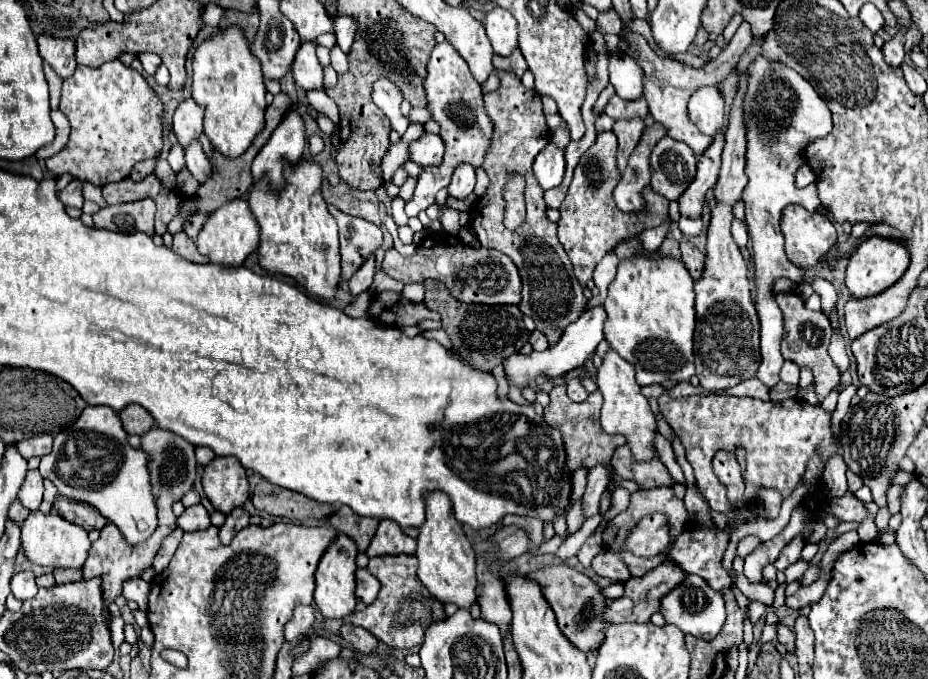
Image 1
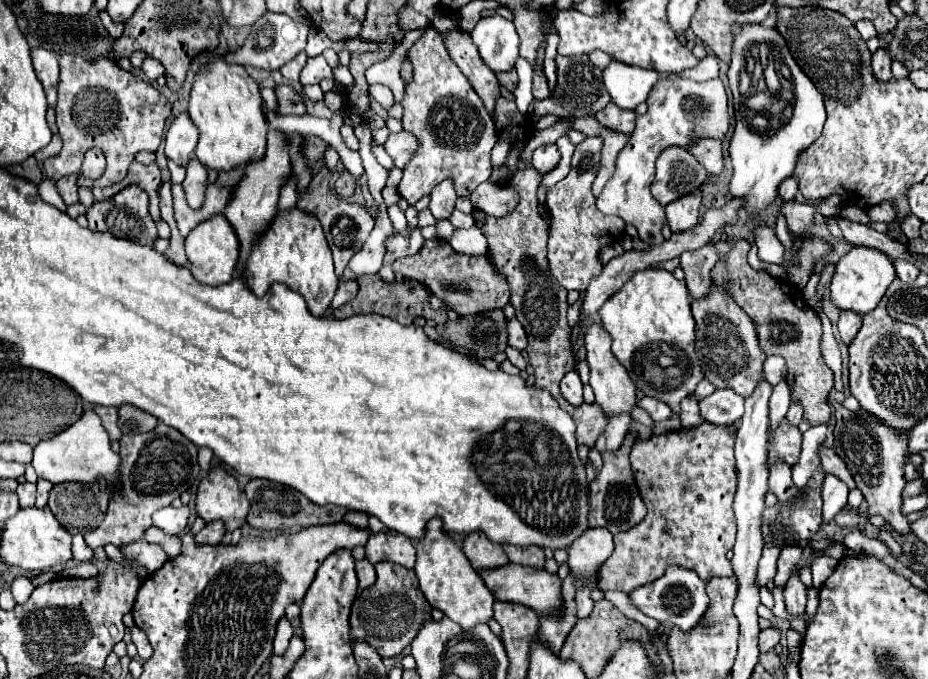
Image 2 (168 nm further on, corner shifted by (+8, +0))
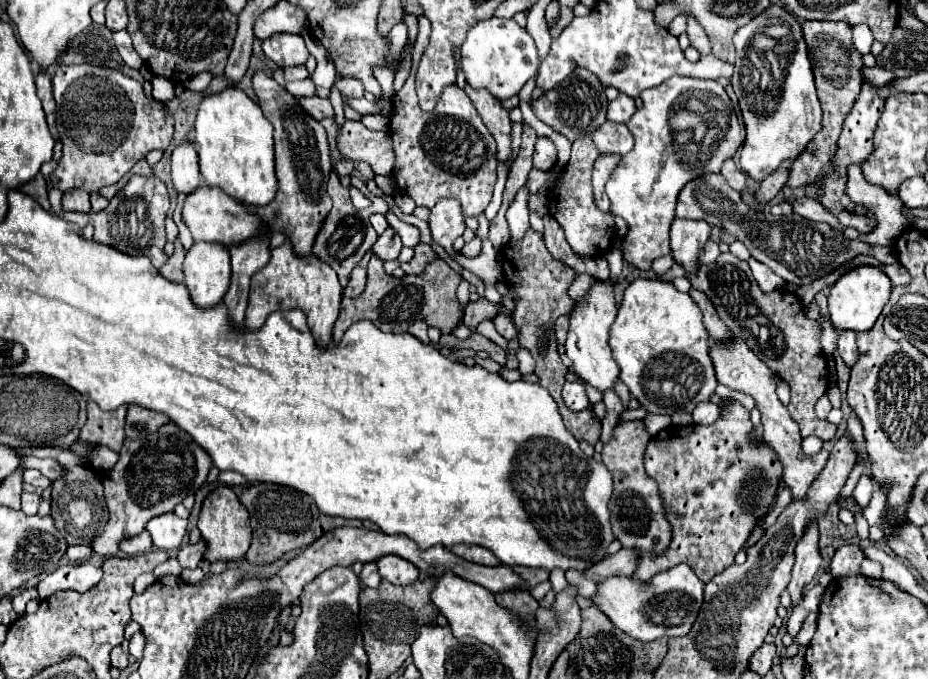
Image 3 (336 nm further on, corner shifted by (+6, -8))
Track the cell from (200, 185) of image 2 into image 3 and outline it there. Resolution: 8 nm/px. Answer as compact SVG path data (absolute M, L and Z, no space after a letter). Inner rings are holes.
M198 186L194 192L186 196L182 220L186 222L196 242L220 242L226 246L252 238L260 222L258 216L248 214L242 204L238 204L234 198L224 194L220 188L212 188L212 186Z

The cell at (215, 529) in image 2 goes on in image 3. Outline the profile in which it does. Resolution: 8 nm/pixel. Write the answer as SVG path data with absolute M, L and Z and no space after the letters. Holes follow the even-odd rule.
M200 540L198 544L186 544L178 554L178 562L182 564L182 568L196 568L198 562L204 558L204 552L206 552L204 540Z

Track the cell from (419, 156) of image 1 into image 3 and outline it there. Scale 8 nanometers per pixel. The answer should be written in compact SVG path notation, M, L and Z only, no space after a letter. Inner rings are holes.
M346 120L340 128L338 148L348 160L370 162L376 174L392 174L394 148L388 132L372 132L362 122Z

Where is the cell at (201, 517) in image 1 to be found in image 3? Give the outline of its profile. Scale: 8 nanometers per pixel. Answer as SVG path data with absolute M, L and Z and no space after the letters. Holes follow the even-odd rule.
M164 514L158 518L152 518L146 524L146 530L152 534L152 542L160 550L174 550L180 546L184 534L186 534L188 520L178 518L176 514Z

